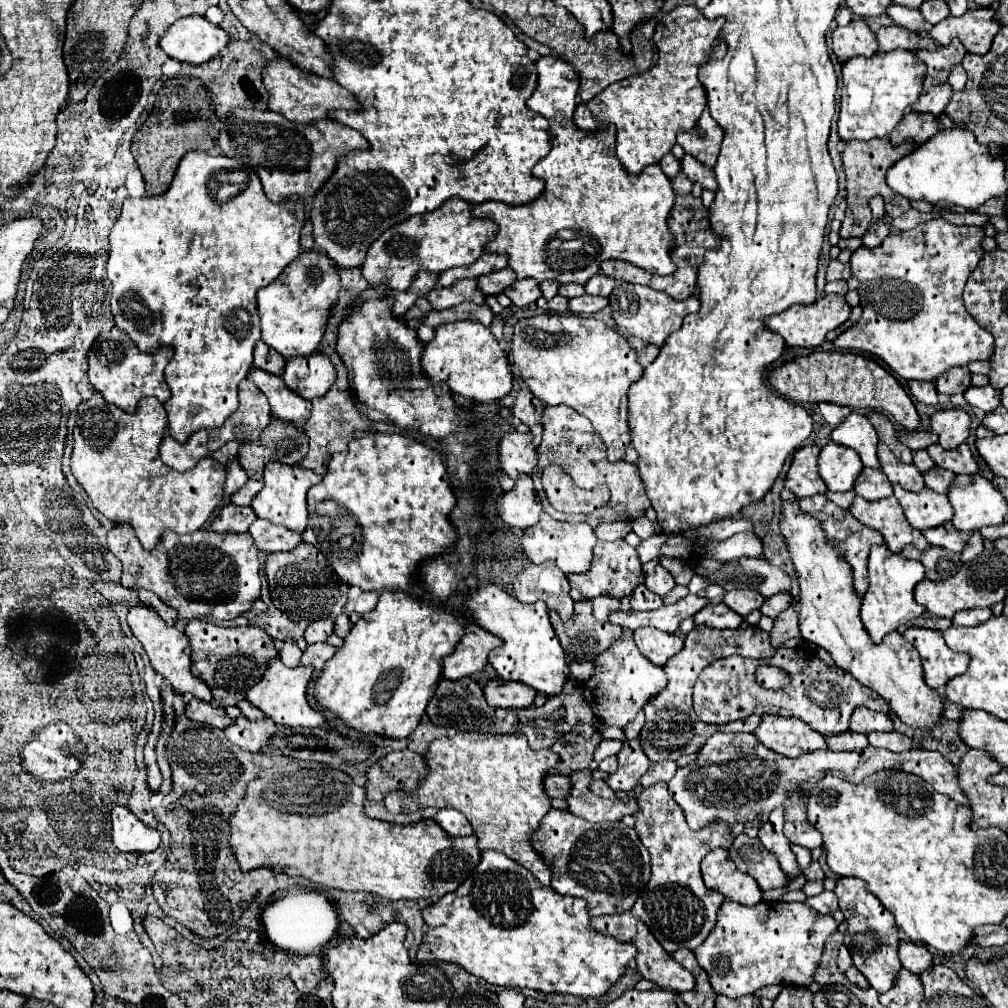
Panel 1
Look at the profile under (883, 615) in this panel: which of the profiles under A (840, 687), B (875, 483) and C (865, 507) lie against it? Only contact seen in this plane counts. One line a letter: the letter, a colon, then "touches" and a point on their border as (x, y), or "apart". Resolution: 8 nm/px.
A: apart
B: apart
C: touches (890, 549)

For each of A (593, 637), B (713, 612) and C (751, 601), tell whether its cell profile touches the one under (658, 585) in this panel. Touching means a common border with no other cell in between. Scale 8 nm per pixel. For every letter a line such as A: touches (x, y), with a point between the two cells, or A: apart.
A: apart
B: apart
C: apart

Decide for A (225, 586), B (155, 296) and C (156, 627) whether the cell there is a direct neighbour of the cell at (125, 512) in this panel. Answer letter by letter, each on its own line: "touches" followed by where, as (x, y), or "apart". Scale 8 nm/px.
A: touches (160, 537)
B: touches (167, 416)
C: apart

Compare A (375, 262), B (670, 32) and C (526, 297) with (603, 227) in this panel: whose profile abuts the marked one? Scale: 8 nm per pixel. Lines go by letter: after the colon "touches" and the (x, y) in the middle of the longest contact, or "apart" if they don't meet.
A: touches (489, 219)
B: touches (613, 146)
C: touches (530, 277)

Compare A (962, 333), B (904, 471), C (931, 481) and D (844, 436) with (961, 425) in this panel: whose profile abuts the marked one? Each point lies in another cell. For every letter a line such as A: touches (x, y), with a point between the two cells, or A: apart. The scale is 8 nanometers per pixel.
A: apart
B: apart
C: apart
D: apart

